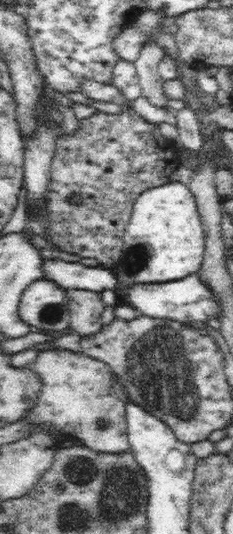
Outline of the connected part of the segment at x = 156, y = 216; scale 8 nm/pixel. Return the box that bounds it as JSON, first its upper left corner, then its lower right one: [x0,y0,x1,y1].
[111,181,205,287]

